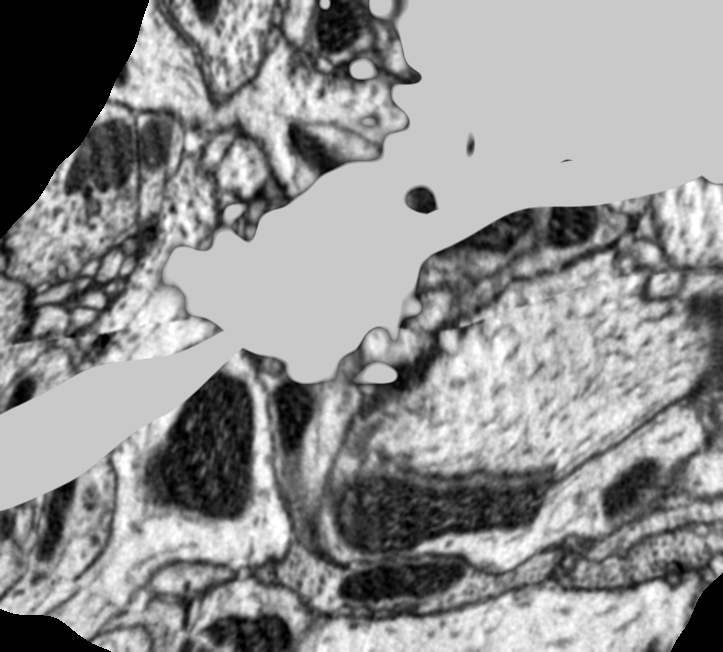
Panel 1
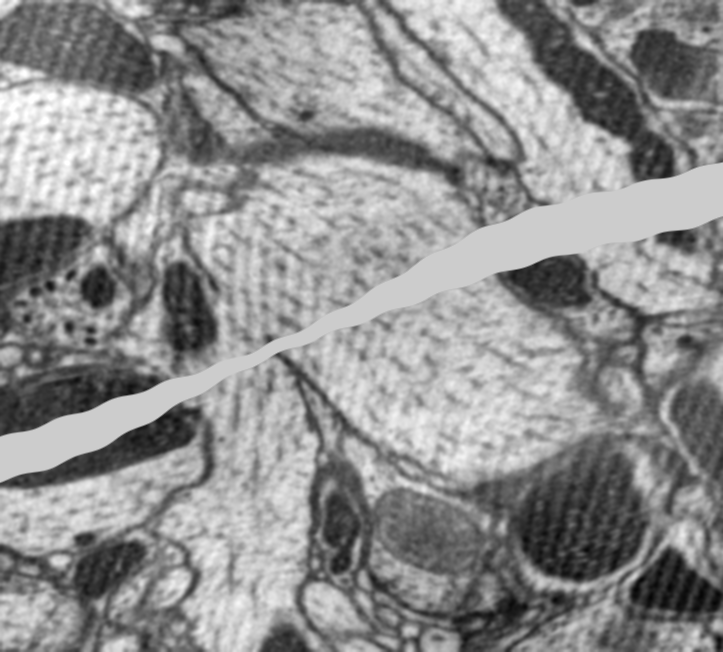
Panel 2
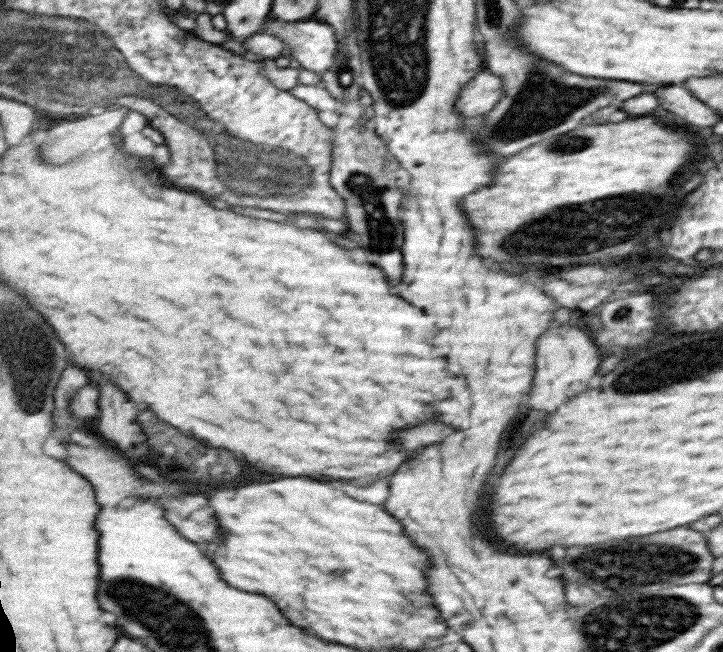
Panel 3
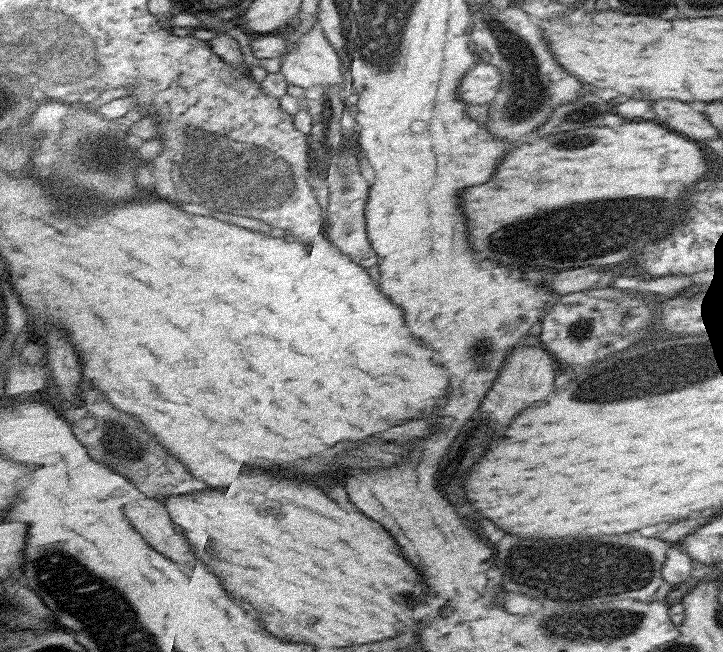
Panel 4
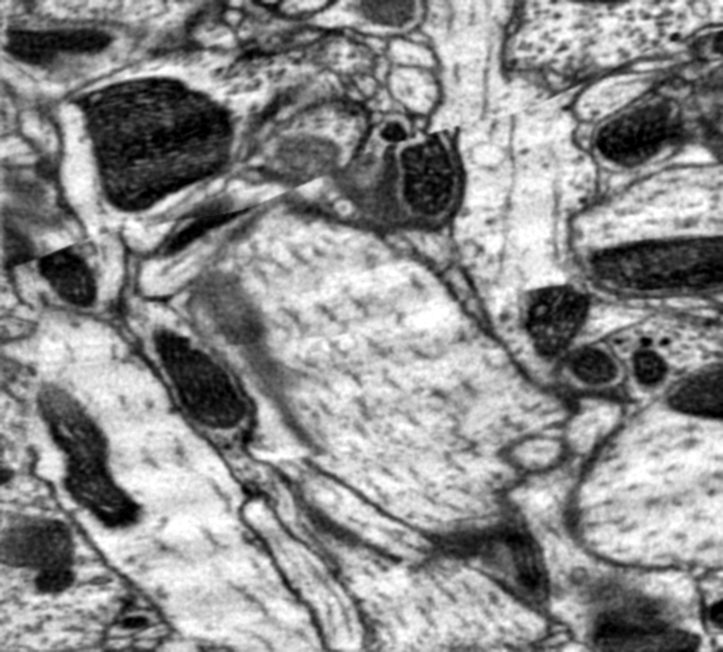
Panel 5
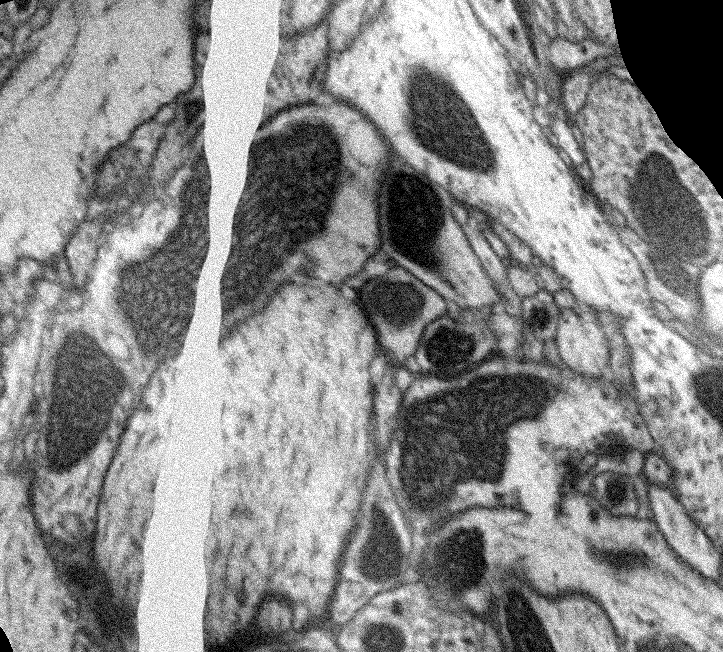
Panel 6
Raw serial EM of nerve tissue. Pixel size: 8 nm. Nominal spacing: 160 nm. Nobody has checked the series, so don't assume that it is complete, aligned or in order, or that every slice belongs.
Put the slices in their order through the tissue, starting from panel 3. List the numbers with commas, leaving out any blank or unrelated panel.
3, 4, 2, 5, 1, 6

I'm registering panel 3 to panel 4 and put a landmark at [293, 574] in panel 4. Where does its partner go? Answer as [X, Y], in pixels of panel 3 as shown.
[349, 591]

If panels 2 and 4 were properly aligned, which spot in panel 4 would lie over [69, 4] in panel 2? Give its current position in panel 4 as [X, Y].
[586, 608]

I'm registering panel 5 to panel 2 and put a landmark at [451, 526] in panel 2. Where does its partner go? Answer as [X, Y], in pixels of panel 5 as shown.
[276, 159]

